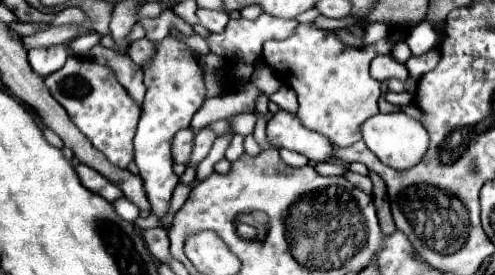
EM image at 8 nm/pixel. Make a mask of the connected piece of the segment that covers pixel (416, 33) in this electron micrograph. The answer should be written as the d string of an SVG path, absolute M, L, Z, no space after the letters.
M422 21L422 23L418 23L416 27L410 29L410 33L406 37L406 43L412 49L412 55L422 55L422 53L428 53L430 49L436 47L438 33L428 21Z

